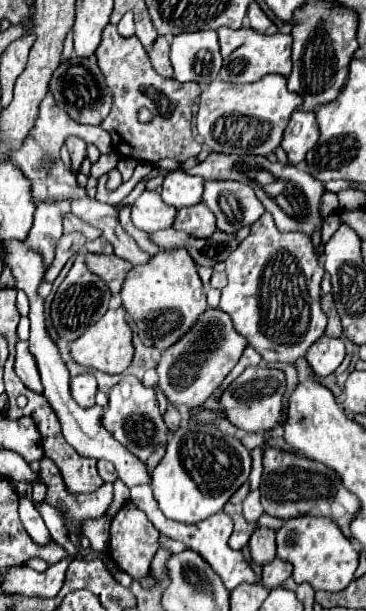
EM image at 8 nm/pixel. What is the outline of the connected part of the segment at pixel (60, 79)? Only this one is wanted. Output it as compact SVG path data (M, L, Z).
M89 57L89 59L69 59L63 61L57 71L51 77L51 91L55 97L55 103L65 109L69 113L69 117L77 123L83 125L101 125L101 121L111 113L113 107L113 93L111 89L107 89L105 77L97 67L97 59Z

